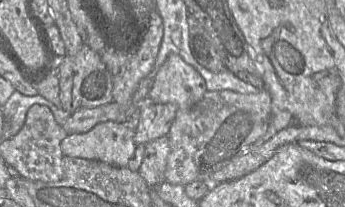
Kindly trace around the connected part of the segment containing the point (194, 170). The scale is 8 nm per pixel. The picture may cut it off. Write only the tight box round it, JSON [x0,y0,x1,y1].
[165,88,271,186]

